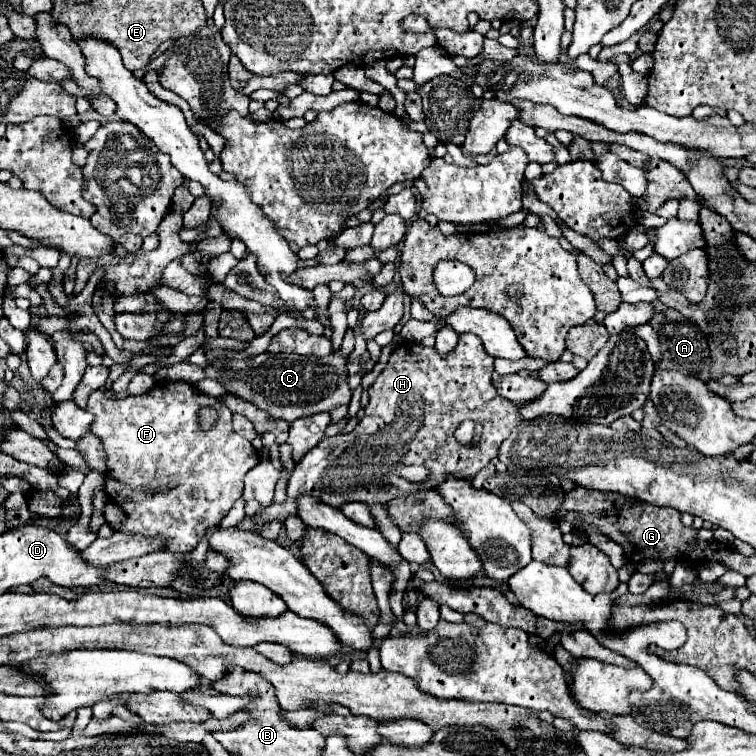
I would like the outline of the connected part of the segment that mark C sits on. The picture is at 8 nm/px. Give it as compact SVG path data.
M261 353L249 359L215 359L211 367L205 369L207 377L217 379L233 395L255 403L259 409L269 413L275 419L285 419L293 423L299 417L309 417L323 411L333 411L335 407L349 405L351 387L347 383L347 359L339 353L327 357L301 357L285 353Z

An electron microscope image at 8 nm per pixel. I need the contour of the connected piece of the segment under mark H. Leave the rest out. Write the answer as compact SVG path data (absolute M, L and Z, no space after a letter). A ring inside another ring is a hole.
M469 333L459 335L457 349L453 349L453 353L449 353L449 357L441 357L439 353L435 353L435 347L423 347L415 341L401 343L391 353L385 371L369 387L369 405L367 405L365 417L357 425L357 429L347 435L323 439L315 449L311 449L297 463L297 467L289 479L291 487L287 487L287 501L283 505L277 505L277 503L269 505L255 519L249 519L249 517L243 519L237 525L237 529L251 531L259 523L267 523L273 519L285 521L285 517L289 513L297 513L299 495L309 495L327 505L341 507L349 501L387 503L393 497L411 495L411 493L421 491L421 487L407 483L405 479L401 479L399 473L395 473L401 465L421 465L423 463L433 471L431 475L435 481L443 481L447 475L455 475L459 479L473 479L493 457L497 457L501 443L511 435L515 425L521 423L517 407L511 401L503 399L491 383L493 361L495 361L495 357L489 357L485 353L481 341ZM463 421L473 421L473 423L481 425L483 433L491 433L491 435L479 435L475 449L467 449L467 445L463 445L455 439L455 429Z

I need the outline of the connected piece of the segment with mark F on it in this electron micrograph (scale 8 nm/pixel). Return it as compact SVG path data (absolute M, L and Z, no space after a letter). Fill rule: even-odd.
M161 381L151 391L143 395L129 395L127 399L109 399L103 391L93 391L85 409L95 415L91 431L101 439L107 455L105 493L115 505L123 509L125 515L117 531L161 537L165 541L165 551L187 553L195 549L205 531L211 525L219 525L233 503L243 495L243 475L259 461L253 445L233 431L233 413L229 411L229 407L219 403L215 397L207 397L195 391L193 385L183 381ZM203 407L213 407L217 411L217 421L211 429L203 429L199 423L199 411ZM159 477L175 479L177 485L169 491L159 491L165 485L145 485Z

